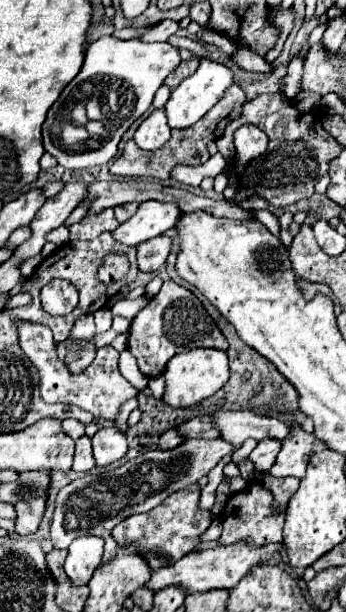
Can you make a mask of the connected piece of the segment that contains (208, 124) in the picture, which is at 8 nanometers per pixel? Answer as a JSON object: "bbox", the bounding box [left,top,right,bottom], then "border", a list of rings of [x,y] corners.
{"bbox":[109,84,247,180],"border":[[[233,84],[225,96],[213,106],[213,110],[209,110],[209,114],[205,114],[205,118],[201,118],[201,122],[193,124],[191,128],[185,128],[185,130],[173,130],[171,132],[171,138],[165,146],[161,146],[159,150],[153,150],[153,152],[145,152],[141,150],[133,140],[129,140],[123,148],[123,154],[111,164],[109,172],[113,176],[127,176],[127,178],[143,178],[143,176],[151,176],[151,178],[157,178],[157,180],[167,180],[169,178],[169,172],[175,164],[191,164],[191,166],[199,166],[199,164],[205,164],[209,160],[209,150],[207,150],[207,144],[221,138],[221,134],[225,132],[225,128],[241,116],[241,106],[247,102],[247,96],[243,92],[243,88],[239,84]]]}

